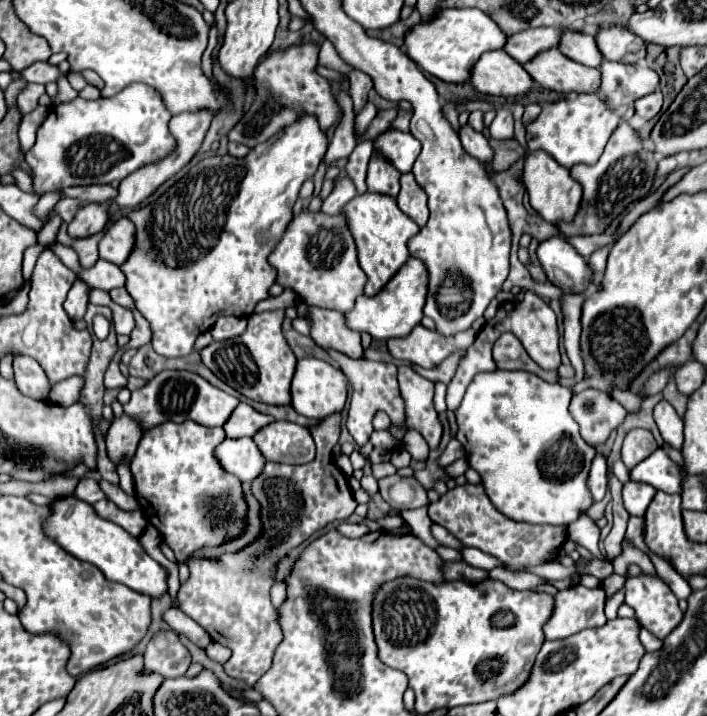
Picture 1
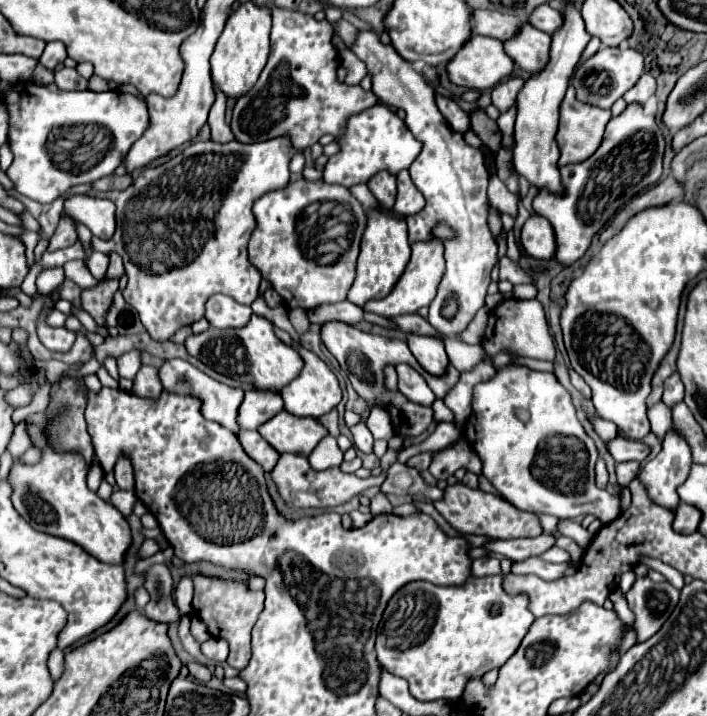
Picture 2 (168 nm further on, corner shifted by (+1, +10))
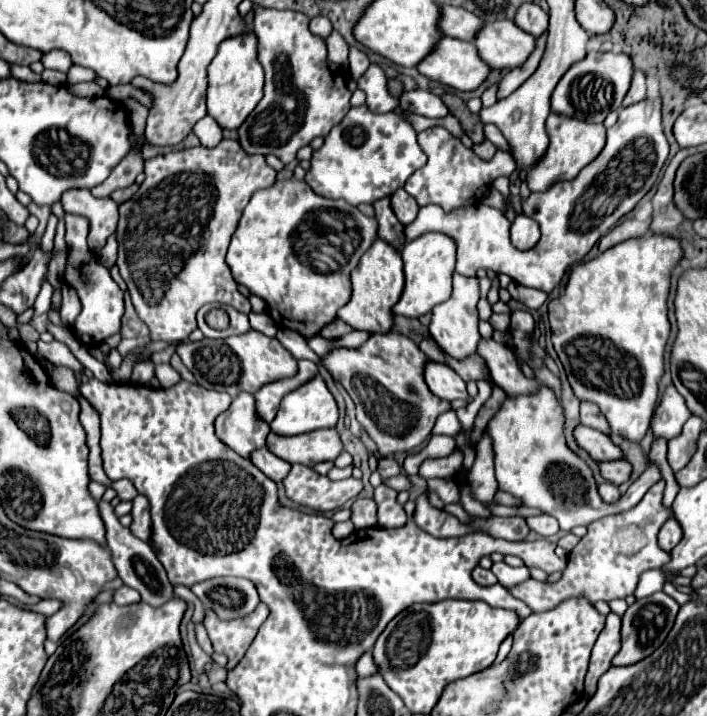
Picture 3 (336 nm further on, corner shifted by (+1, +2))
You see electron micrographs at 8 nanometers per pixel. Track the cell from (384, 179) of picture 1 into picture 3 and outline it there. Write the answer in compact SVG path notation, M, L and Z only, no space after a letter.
M389 198L373 202L373 208L375 208L375 218L379 222L379 238L383 238L397 252L401 252L403 242L405 242L405 236L403 236L405 228L403 228L403 224L397 222L397 218L389 206Z

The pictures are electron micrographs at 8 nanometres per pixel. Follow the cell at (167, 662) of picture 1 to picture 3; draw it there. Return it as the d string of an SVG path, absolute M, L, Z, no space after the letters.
M101 498L101 500L97 500L97 504L99 504L99 516L101 516L103 524L105 524L107 548L113 554L113 562L115 562L115 566L119 570L119 578L123 580L123 584L127 584L129 588L135 588L141 594L141 600L151 604L151 606L161 606L167 600L171 600L173 598L173 588L167 582L167 574L165 574L161 562L155 558L155 552L149 548L149 544L139 540L139 538L135 538L129 532L129 528L119 524L119 518L115 516L113 506L109 502L105 502Z

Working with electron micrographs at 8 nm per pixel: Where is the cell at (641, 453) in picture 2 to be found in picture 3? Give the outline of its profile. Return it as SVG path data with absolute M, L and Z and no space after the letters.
M577 424L573 430L573 438L579 448L583 448L593 460L603 460L603 458L621 458L621 450L607 438L603 432L593 430L589 426Z

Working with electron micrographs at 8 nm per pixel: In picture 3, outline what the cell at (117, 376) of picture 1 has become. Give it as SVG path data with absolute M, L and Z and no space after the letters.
M139 362L135 364L133 368L133 374L131 374L131 382L135 384L149 384L149 380L153 378L153 364L151 362Z

